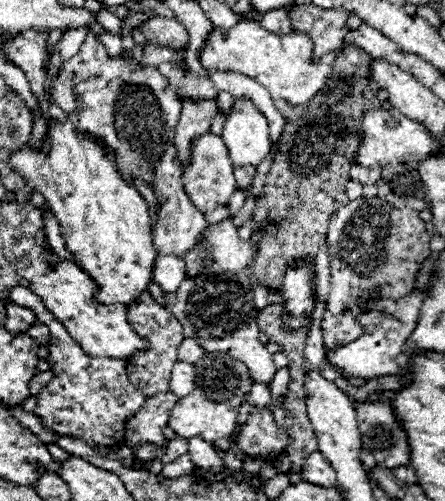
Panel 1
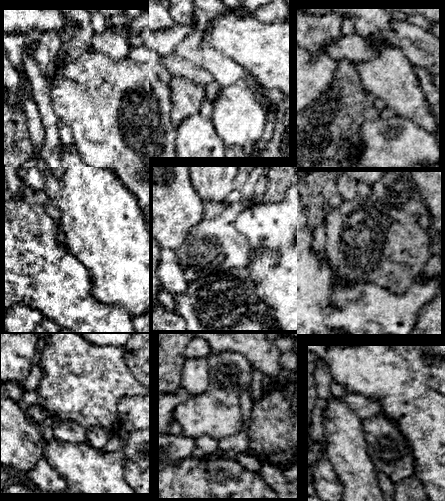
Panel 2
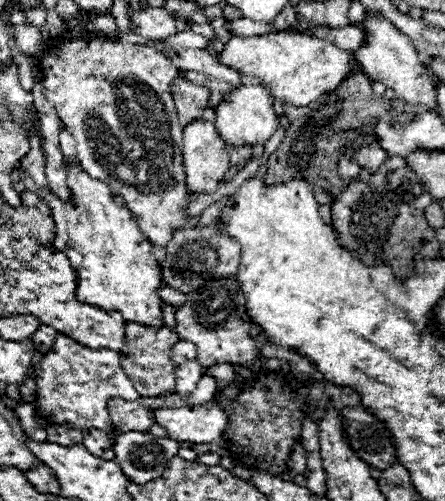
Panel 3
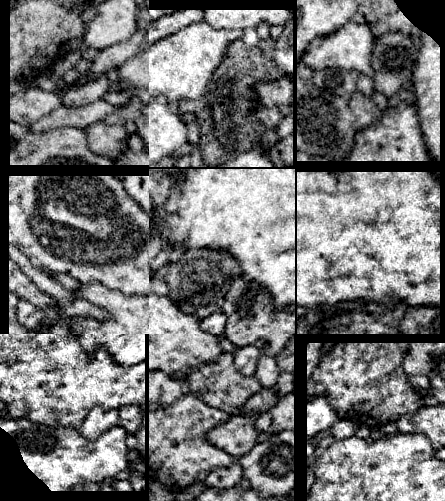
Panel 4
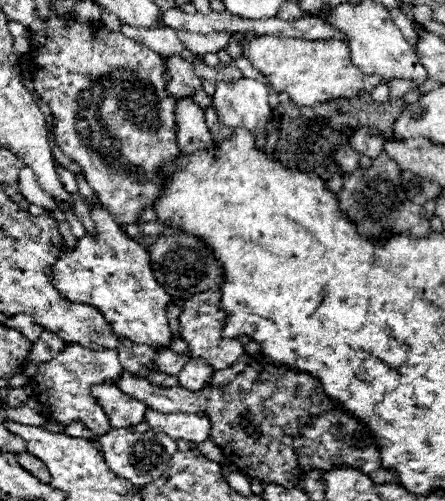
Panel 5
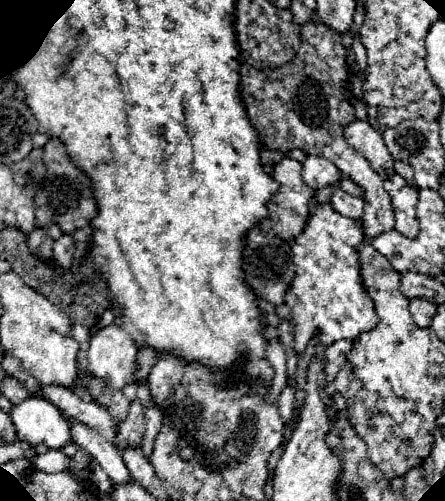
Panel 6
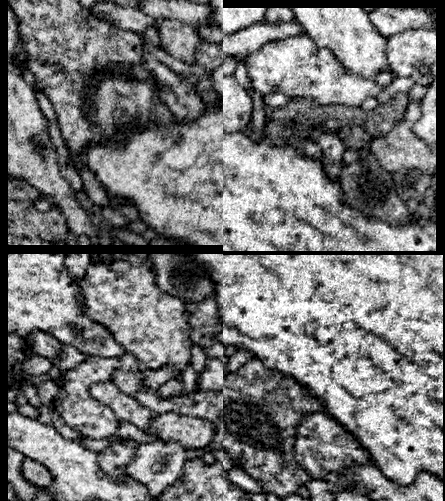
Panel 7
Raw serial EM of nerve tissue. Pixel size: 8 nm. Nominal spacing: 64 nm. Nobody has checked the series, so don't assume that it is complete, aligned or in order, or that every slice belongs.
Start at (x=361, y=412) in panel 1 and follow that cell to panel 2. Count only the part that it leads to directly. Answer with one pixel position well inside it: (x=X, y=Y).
(x=389, y=451)

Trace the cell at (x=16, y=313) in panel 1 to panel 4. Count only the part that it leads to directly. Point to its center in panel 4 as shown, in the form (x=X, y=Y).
(x=99, y=421)

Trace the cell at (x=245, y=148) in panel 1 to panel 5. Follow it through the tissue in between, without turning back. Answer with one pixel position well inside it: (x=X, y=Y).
(x=244, y=103)

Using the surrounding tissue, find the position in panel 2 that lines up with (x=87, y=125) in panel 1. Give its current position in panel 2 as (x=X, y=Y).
(x=91, y=135)

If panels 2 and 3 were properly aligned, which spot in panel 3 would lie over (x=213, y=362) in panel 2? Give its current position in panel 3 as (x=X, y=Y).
(x=203, y=366)

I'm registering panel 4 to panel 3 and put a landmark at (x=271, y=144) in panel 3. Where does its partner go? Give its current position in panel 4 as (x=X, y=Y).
(x=195, y=145)

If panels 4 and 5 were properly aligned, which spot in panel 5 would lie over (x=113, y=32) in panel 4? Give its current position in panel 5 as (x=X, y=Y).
(x=254, y=6)

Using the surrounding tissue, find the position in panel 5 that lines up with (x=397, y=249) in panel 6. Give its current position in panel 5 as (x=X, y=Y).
(x=89, y=363)

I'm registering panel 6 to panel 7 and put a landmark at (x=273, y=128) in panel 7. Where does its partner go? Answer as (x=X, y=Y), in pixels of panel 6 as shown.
(x=92, y=309)

